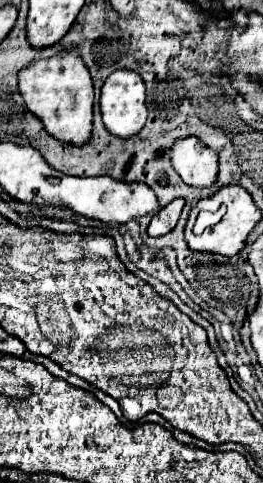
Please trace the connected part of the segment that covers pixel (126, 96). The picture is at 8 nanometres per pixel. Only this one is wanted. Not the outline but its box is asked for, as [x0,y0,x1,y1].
[101,70,147,138]

